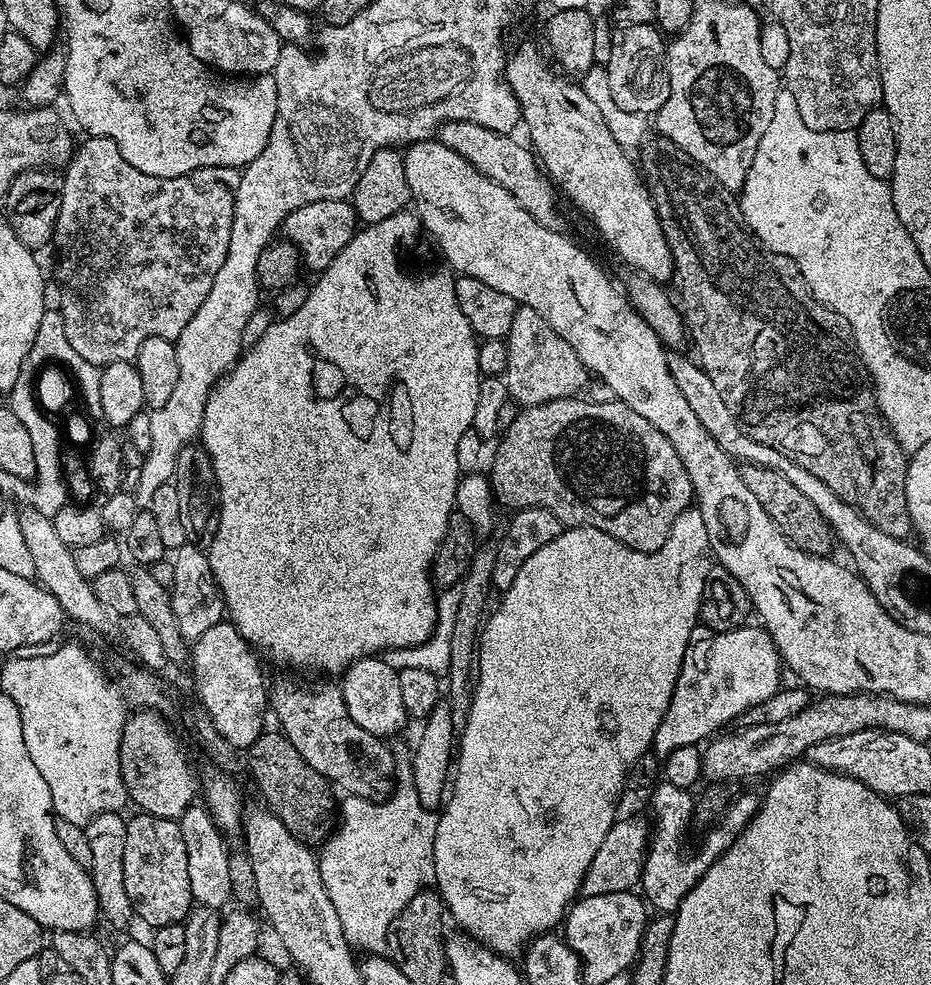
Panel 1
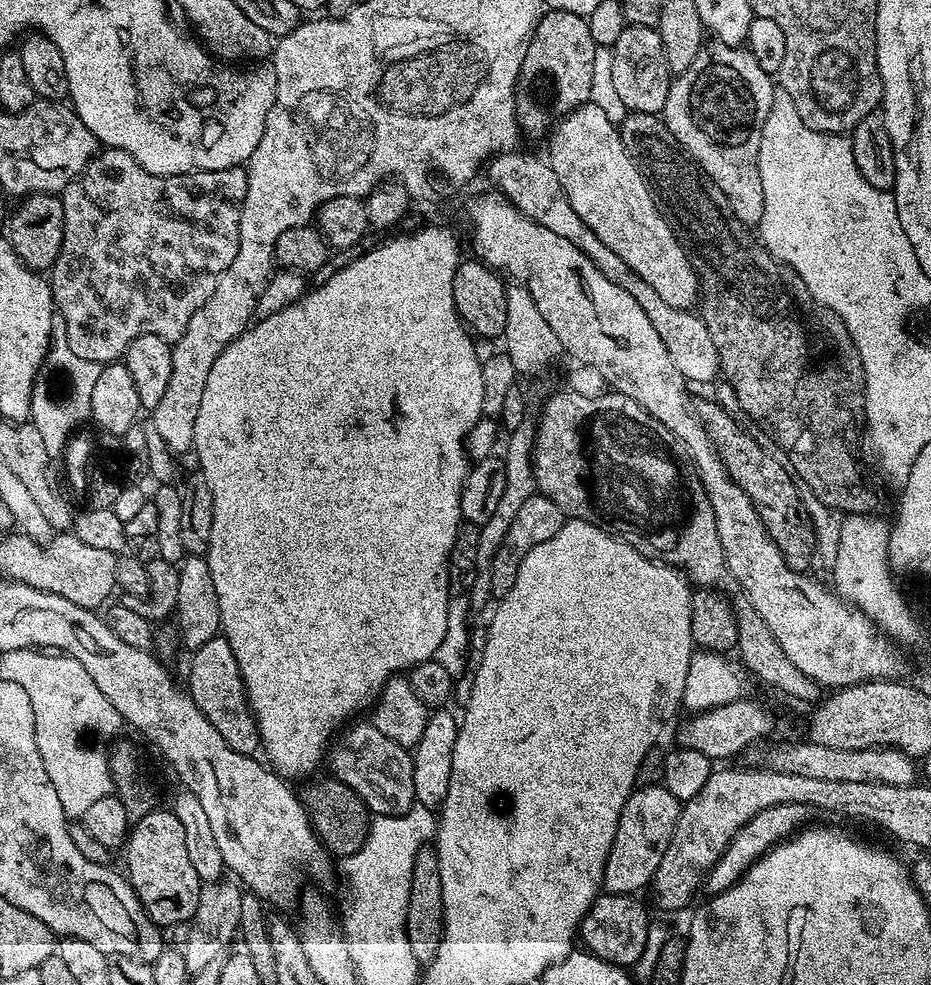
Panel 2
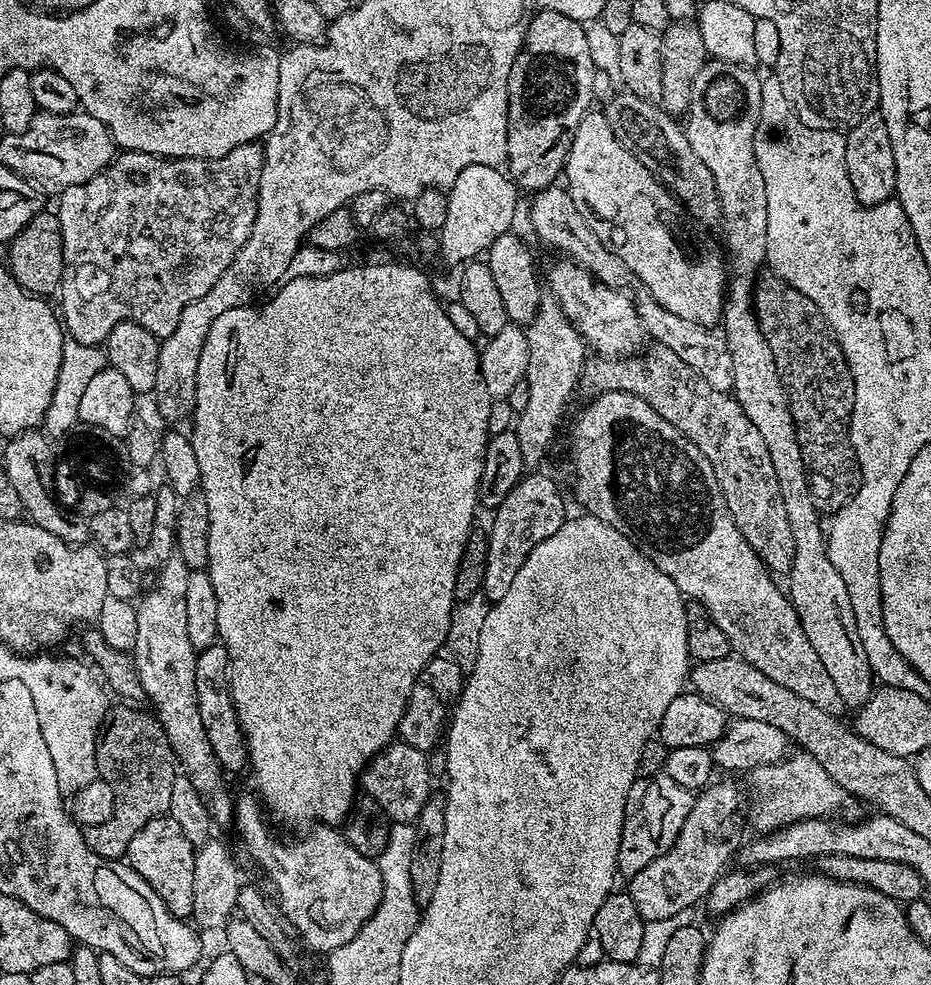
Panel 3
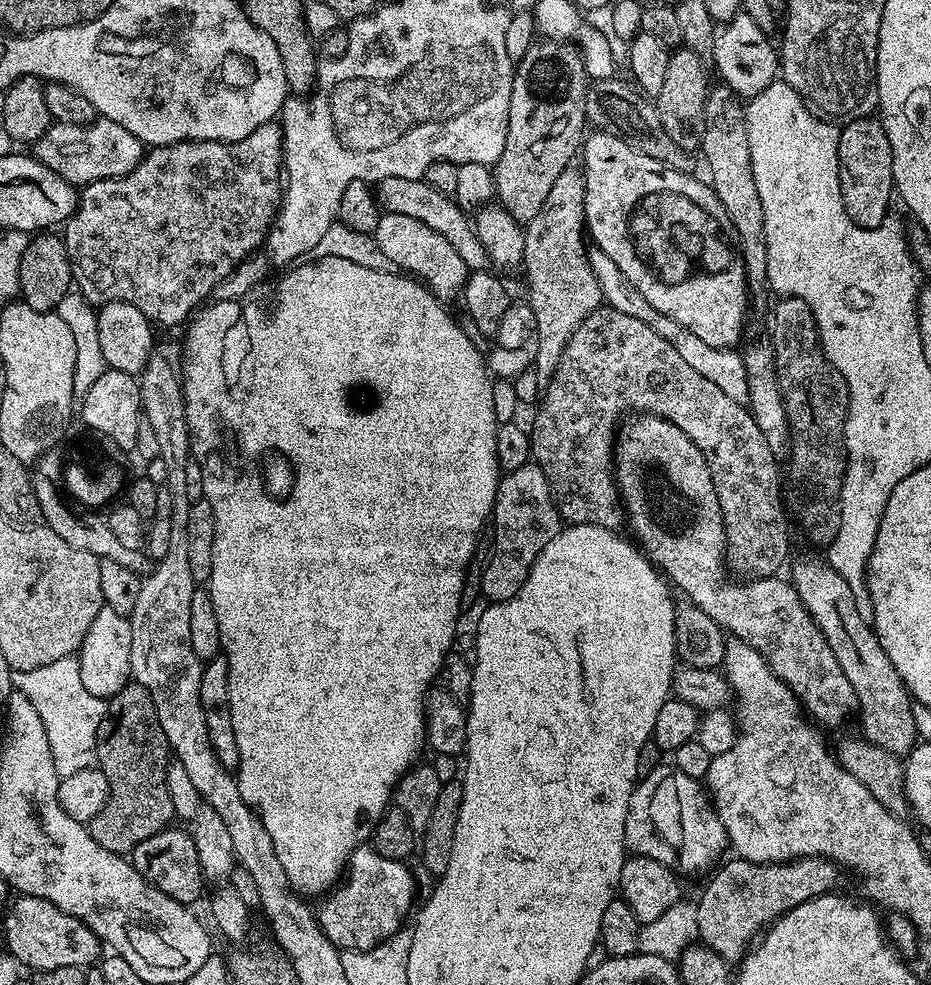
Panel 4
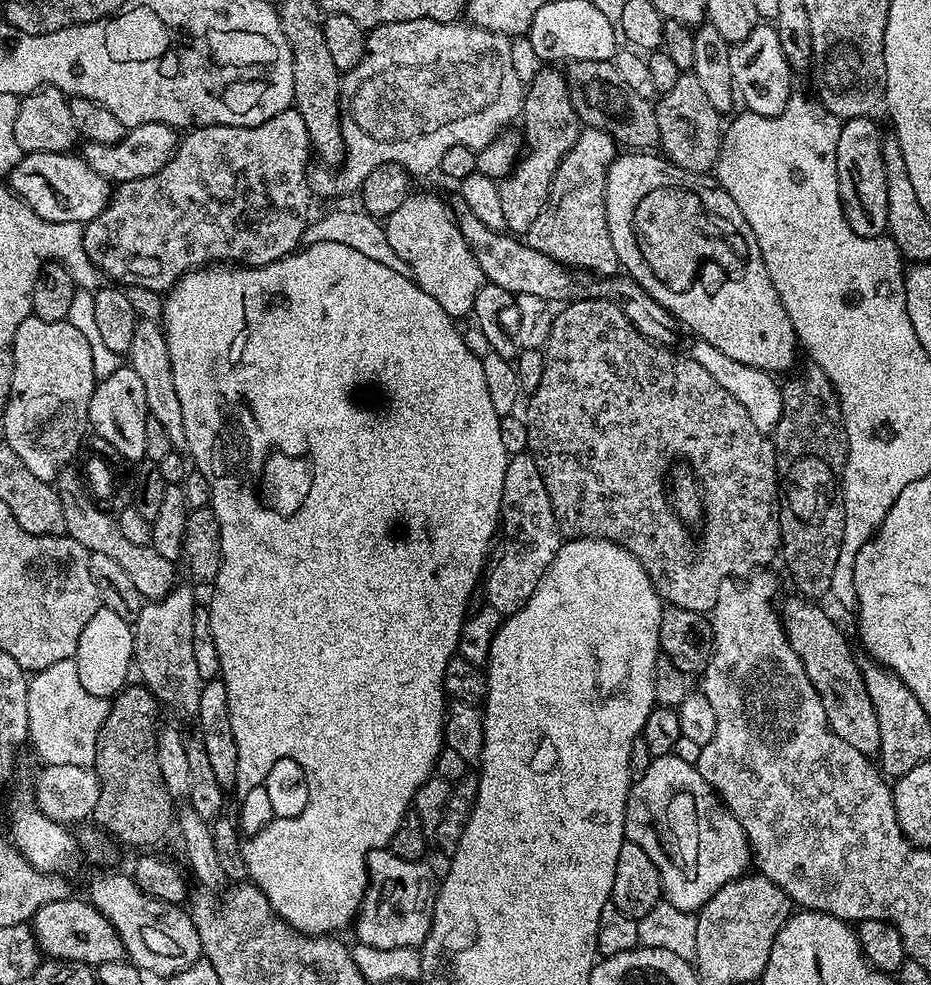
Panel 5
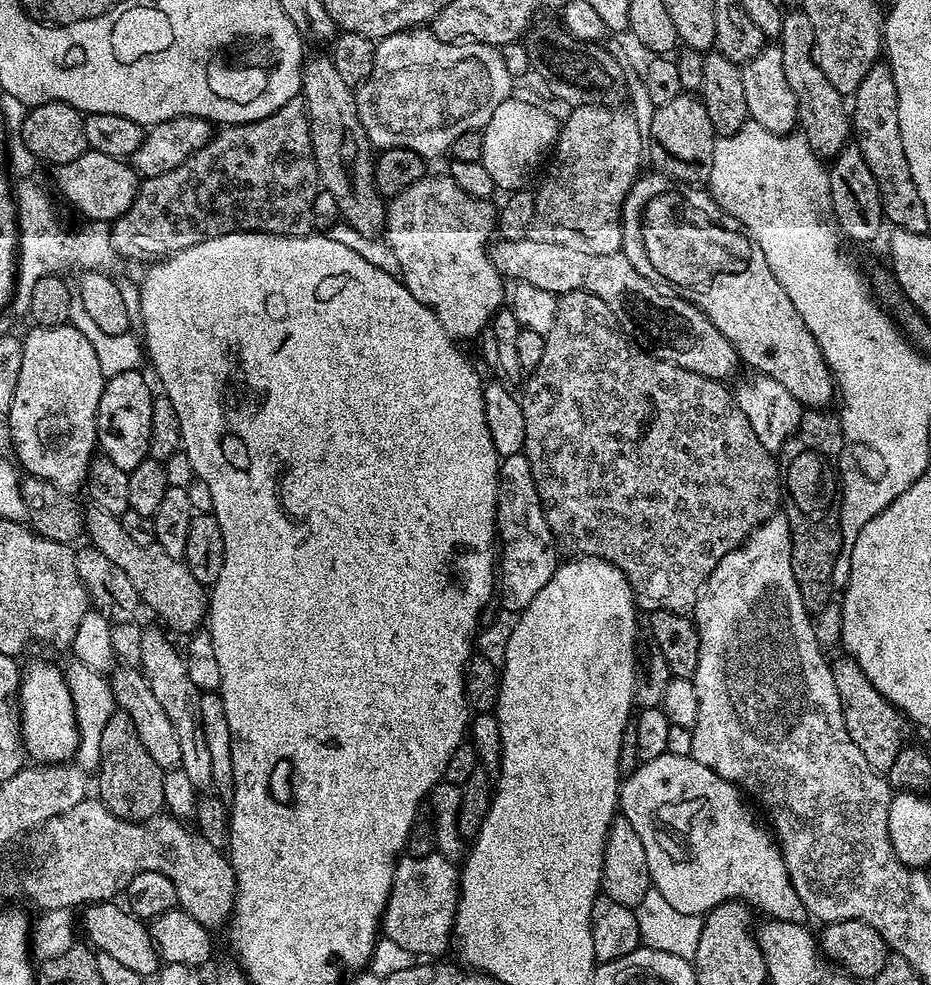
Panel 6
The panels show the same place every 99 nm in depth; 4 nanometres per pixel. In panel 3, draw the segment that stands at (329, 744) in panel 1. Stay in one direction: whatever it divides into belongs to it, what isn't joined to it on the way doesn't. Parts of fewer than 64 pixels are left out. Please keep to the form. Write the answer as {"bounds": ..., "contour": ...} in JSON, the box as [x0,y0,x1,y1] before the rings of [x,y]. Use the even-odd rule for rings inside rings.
{"bounds":[362,742,434,825],"contour":[[[403,742],[389,744],[365,768],[362,777],[363,795],[378,802],[378,806],[388,815],[393,825],[415,825],[418,814],[422,814],[422,806],[426,806],[429,796],[434,792],[434,777],[429,759],[429,753],[416,750]]]}

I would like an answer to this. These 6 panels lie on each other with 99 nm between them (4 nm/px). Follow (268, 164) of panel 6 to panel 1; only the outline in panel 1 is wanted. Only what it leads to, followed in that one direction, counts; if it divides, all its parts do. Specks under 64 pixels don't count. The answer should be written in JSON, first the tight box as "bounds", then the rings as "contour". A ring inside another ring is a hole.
{"bounds":[54,136,236,366],"contour":[[[88,136],[84,141],[75,145],[72,159],[68,161],[62,172],[62,206],[58,210],[54,248],[60,251],[56,260],[56,280],[60,283],[60,301],[58,307],[64,319],[64,333],[74,346],[75,352],[86,362],[103,366],[119,360],[135,361],[138,346],[146,342],[146,338],[166,338],[175,341],[186,330],[186,322],[194,318],[198,306],[206,302],[206,294],[210,294],[210,286],[214,286],[214,277],[222,262],[226,262],[226,250],[230,250],[230,226],[234,222],[234,202],[236,201],[233,189],[222,184],[211,184],[208,188],[199,188],[188,176],[174,178],[158,178],[154,174],[142,174],[118,150],[118,142],[101,136]]]}

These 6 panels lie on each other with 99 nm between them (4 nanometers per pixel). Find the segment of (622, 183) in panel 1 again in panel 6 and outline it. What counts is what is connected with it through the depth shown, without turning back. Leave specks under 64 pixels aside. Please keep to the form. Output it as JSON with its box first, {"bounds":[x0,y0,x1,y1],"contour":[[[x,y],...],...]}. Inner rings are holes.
{"bounds":[622,175,838,409],"contour":[[[641,175],[632,183],[624,203],[622,251],[630,266],[643,276],[655,277],[660,282],[669,280],[673,289],[683,293],[691,304],[698,305],[706,318],[710,318],[710,322],[726,334],[745,365],[756,368],[752,370],[759,375],[774,378],[774,382],[782,382],[782,386],[786,386],[786,390],[790,390],[790,394],[794,394],[796,401],[805,409],[828,406],[831,400],[833,403],[838,389],[818,342],[814,342],[814,334],[806,330],[806,322],[802,322],[798,310],[794,310],[790,294],[786,294],[778,278],[774,278],[774,270],[770,270],[766,254],[762,254],[755,240],[741,228],[738,218],[726,214],[711,191],[703,187],[683,184],[668,176],[651,175]]]}

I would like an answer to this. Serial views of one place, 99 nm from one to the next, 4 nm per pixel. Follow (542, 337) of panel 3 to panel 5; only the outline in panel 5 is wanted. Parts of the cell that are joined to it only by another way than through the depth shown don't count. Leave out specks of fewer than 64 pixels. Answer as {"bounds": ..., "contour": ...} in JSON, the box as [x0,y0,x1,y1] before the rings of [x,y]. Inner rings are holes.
{"bounds":[526,127,621,277],"contour":[[[585,127],[580,137],[570,146],[560,160],[556,173],[548,187],[548,201],[534,221],[534,226],[526,233],[526,243],[534,250],[554,258],[560,264],[566,264],[573,270],[587,270],[601,277],[611,276],[621,271],[618,254],[614,254],[614,242],[610,242],[610,230],[606,226],[604,209],[604,191],[608,168],[618,155],[617,140],[603,128]]]}

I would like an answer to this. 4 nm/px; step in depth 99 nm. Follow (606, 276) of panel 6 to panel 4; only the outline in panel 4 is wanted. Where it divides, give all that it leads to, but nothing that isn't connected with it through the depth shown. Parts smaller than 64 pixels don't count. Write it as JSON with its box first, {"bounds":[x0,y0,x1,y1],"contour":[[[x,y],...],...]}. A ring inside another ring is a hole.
{"bounds":[374,178,490,272],"contour":[[[382,178],[375,181],[374,191],[376,203],[384,212],[390,214],[406,214],[406,218],[418,218],[418,222],[430,226],[434,234],[442,234],[462,262],[473,272],[482,272],[489,267],[490,261],[486,254],[486,246],[478,238],[473,221],[469,213],[464,211],[449,193],[434,190],[423,178],[418,180],[407,180],[406,178]],[[469,216],[469,220],[468,220]]]}

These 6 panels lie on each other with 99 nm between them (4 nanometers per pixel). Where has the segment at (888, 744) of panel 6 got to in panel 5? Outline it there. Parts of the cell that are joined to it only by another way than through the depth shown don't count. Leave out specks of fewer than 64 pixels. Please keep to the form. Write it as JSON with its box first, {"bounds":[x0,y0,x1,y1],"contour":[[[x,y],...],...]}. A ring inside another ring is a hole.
{"bounds":[782,594,880,758],"contour":[[[799,594],[782,604],[784,632],[788,635],[788,645],[800,655],[802,666],[814,686],[818,690],[822,706],[826,710],[826,718],[849,746],[854,746],[863,756],[872,758],[879,753],[880,735],[878,734],[878,718],[874,714],[874,702],[870,702],[870,694],[866,694],[866,682],[861,665],[856,665],[856,656],[848,645],[840,628],[820,609],[819,603],[805,600]]]}

